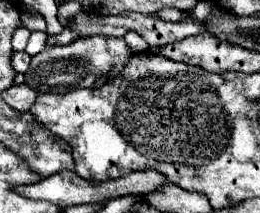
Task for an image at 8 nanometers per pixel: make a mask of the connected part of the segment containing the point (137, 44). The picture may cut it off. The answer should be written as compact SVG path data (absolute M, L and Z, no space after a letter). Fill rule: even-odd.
M129 31L123 39L125 39L125 43L127 43L135 53L141 53L141 51L147 49L147 43L145 43L145 41L141 39L141 35L135 33L135 31Z

